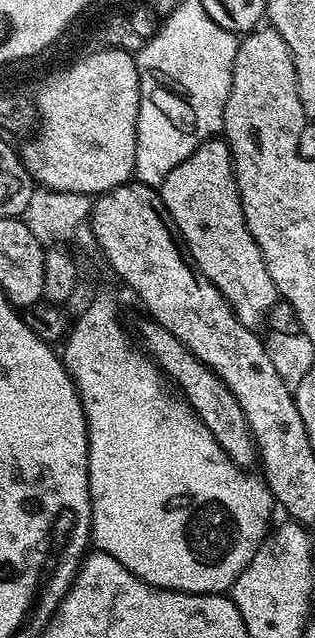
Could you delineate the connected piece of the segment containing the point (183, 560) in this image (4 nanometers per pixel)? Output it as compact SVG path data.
M113 281L100 282L96 286L93 304L82 319L74 320L75 335L68 334L65 339L65 344L67 343L67 355L65 351L67 374L71 376L75 386L80 390L79 399L83 402L83 412L87 418L89 432L87 468L89 469L89 497L91 498L91 537L94 546L98 550L104 551L109 557L121 561L121 565L125 565L125 569L129 569L129 573L133 573L141 581L154 587L160 587L166 591L193 591L195 595L230 592L237 577L245 569L245 565L249 565L251 552L255 551L269 534L272 523L270 517L267 516L267 503L269 504L271 491L266 485L261 485L258 474L247 476L248 472L241 469L226 455L225 449L217 443L213 433L195 416L194 411L178 394L175 396L167 392L168 384L165 382L164 376L160 374L158 367L149 365L148 356L139 349L131 351L132 340L130 338L123 340L122 329L115 327L119 289L118 282Z

